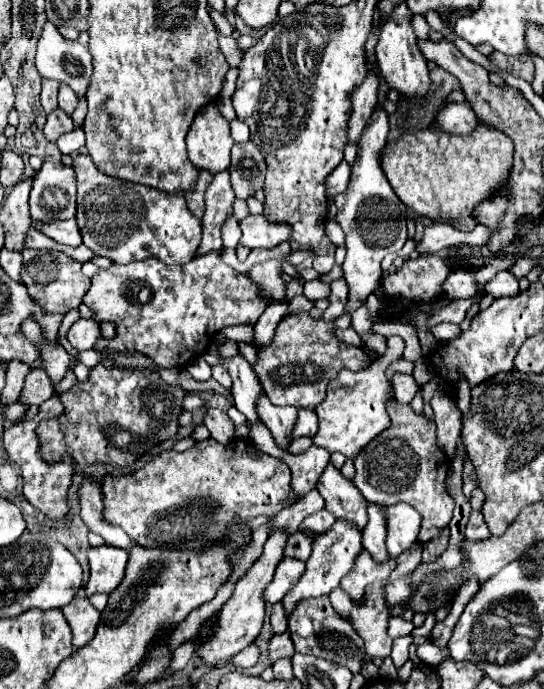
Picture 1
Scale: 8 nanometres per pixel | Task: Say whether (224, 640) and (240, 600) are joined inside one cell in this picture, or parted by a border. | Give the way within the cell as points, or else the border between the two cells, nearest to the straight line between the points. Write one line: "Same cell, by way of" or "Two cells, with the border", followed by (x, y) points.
Same cell, by way of (240, 613)

